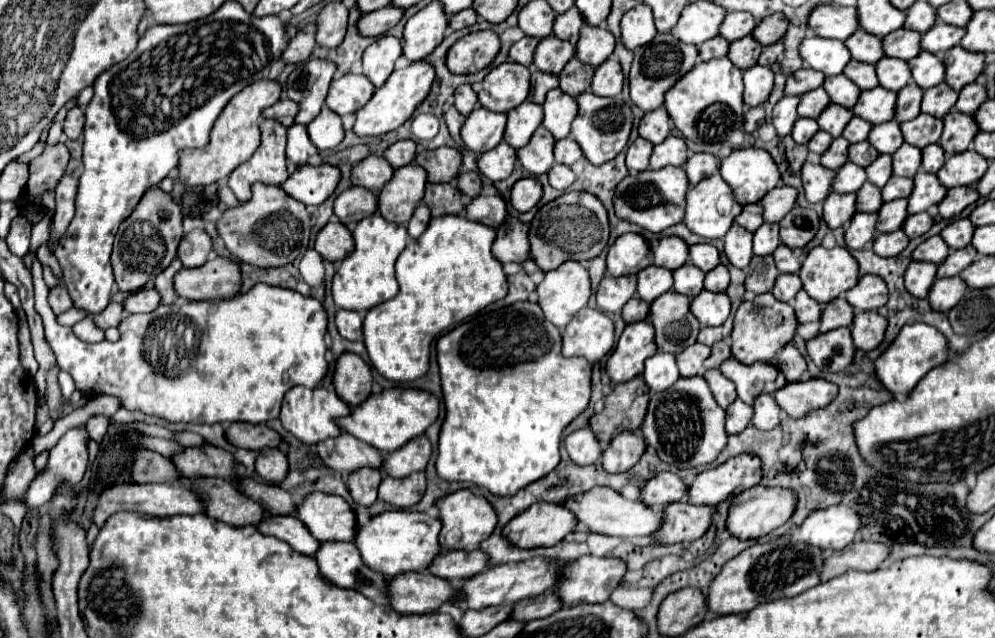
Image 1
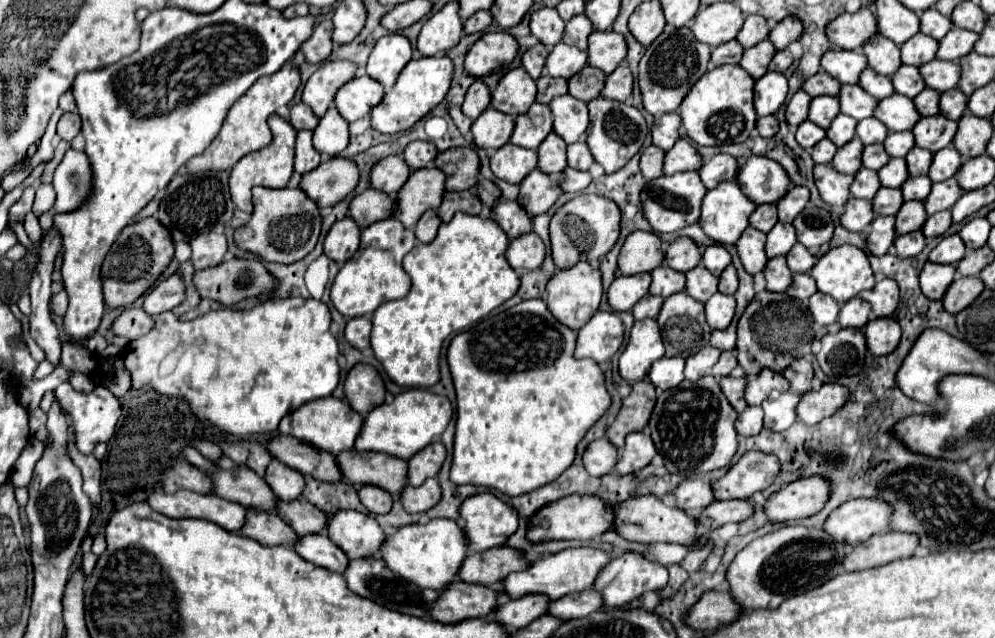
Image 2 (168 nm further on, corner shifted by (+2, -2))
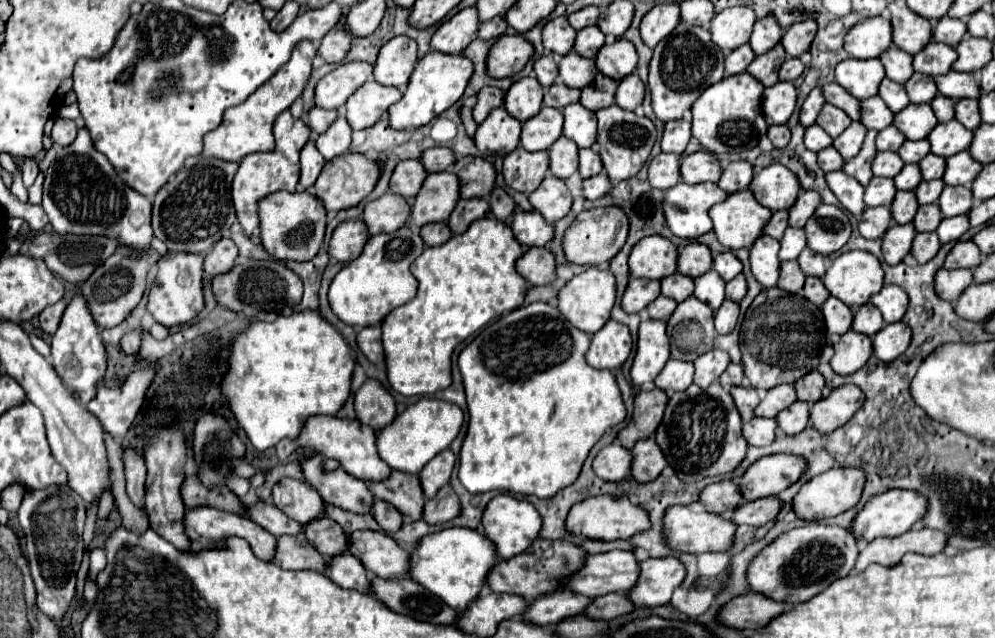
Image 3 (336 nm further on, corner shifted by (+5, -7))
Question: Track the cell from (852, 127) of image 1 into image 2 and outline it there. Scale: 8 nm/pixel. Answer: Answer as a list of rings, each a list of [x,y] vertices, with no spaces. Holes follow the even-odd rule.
[[[866,118],[862,122],[858,122],[856,126],[856,136],[864,142],[864,144],[876,144],[876,142],[884,142],[888,136],[888,128],[876,120],[876,118]]]

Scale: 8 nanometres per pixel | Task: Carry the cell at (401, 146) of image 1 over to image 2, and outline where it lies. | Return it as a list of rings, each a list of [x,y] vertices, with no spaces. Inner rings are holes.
[[[426,140],[410,142],[410,144],[406,146],[406,150],[404,150],[404,160],[406,160],[406,164],[410,164],[412,170],[432,166],[436,156],[438,156],[436,146],[434,146],[432,142],[426,142]]]

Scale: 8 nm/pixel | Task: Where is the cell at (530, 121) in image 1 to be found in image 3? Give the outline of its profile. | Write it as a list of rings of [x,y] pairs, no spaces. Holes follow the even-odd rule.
[[[543,107],[535,117],[523,123],[521,131],[521,147],[527,151],[543,151],[549,149],[561,135],[561,111]]]

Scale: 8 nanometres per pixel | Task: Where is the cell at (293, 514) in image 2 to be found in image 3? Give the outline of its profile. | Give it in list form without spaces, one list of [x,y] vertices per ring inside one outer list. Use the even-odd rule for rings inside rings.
[[[321,517],[321,519],[309,521],[303,527],[303,535],[325,557],[333,557],[337,553],[347,551],[347,535],[333,519]]]

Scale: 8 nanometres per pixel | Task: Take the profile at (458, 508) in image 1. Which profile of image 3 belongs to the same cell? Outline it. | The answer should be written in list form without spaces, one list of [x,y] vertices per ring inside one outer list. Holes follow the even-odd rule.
[[[497,495],[495,499],[491,499],[481,517],[483,535],[489,537],[489,541],[495,545],[495,551],[501,559],[509,559],[517,553],[525,551],[531,545],[531,541],[537,539],[539,527],[541,527],[541,519],[539,519],[537,509],[533,509],[531,503],[509,497],[509,495]]]

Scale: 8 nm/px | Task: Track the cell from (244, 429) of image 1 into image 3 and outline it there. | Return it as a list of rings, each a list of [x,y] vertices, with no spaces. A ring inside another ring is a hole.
[[[313,455],[301,463],[303,477],[313,489],[323,497],[325,503],[337,505],[353,513],[371,513],[373,495],[367,489],[367,483],[353,477],[345,469],[325,471],[321,455]]]

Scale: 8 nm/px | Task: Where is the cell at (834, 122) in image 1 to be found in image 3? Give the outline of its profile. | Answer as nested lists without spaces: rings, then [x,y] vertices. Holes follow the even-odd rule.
[[[853,121],[839,137],[833,139],[833,147],[835,147],[835,149],[843,155],[843,159],[847,161],[847,159],[851,159],[851,157],[855,157],[855,155],[859,153],[865,133],[867,133],[867,129],[865,129],[861,123]]]

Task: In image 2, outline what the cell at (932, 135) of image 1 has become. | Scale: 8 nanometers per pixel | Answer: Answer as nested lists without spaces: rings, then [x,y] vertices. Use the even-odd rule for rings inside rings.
[[[938,114],[938,116],[922,118],[914,126],[912,132],[916,136],[916,146],[926,148],[930,152],[938,152],[938,150],[942,150],[942,148],[952,144],[956,128],[958,128],[958,122],[948,120],[946,116]]]

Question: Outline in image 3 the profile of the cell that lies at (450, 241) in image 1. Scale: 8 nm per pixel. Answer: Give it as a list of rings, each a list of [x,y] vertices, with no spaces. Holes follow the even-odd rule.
[[[485,217],[473,221],[465,233],[453,235],[447,243],[427,247],[411,265],[413,277],[419,281],[417,295],[393,309],[381,323],[381,343],[385,349],[385,367],[391,387],[401,395],[433,395],[451,385],[451,355],[453,349],[481,329],[491,319],[521,307],[527,291],[525,279],[515,271],[515,261],[523,249],[513,241],[507,223]]]

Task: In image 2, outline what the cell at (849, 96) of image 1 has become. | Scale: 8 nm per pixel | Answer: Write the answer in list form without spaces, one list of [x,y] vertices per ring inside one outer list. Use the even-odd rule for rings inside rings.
[[[844,84],[840,90],[840,110],[846,116],[852,116],[856,120],[864,120],[870,118],[872,112],[876,110],[878,98],[870,96],[868,92],[864,92],[864,88],[860,86],[850,86]]]

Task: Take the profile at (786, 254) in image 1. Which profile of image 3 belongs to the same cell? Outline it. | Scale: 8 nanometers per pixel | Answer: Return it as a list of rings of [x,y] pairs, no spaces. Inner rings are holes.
[[[803,249],[801,255],[797,257],[797,263],[805,275],[815,275],[823,277],[825,275],[825,265],[823,265],[823,255],[813,253],[811,249]]]

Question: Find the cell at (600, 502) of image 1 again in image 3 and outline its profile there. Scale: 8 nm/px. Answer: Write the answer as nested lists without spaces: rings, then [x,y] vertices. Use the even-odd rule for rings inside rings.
[[[671,505],[663,513],[663,539],[665,545],[677,553],[707,553],[725,551],[733,545],[735,525],[713,513],[691,513],[683,505]]]

